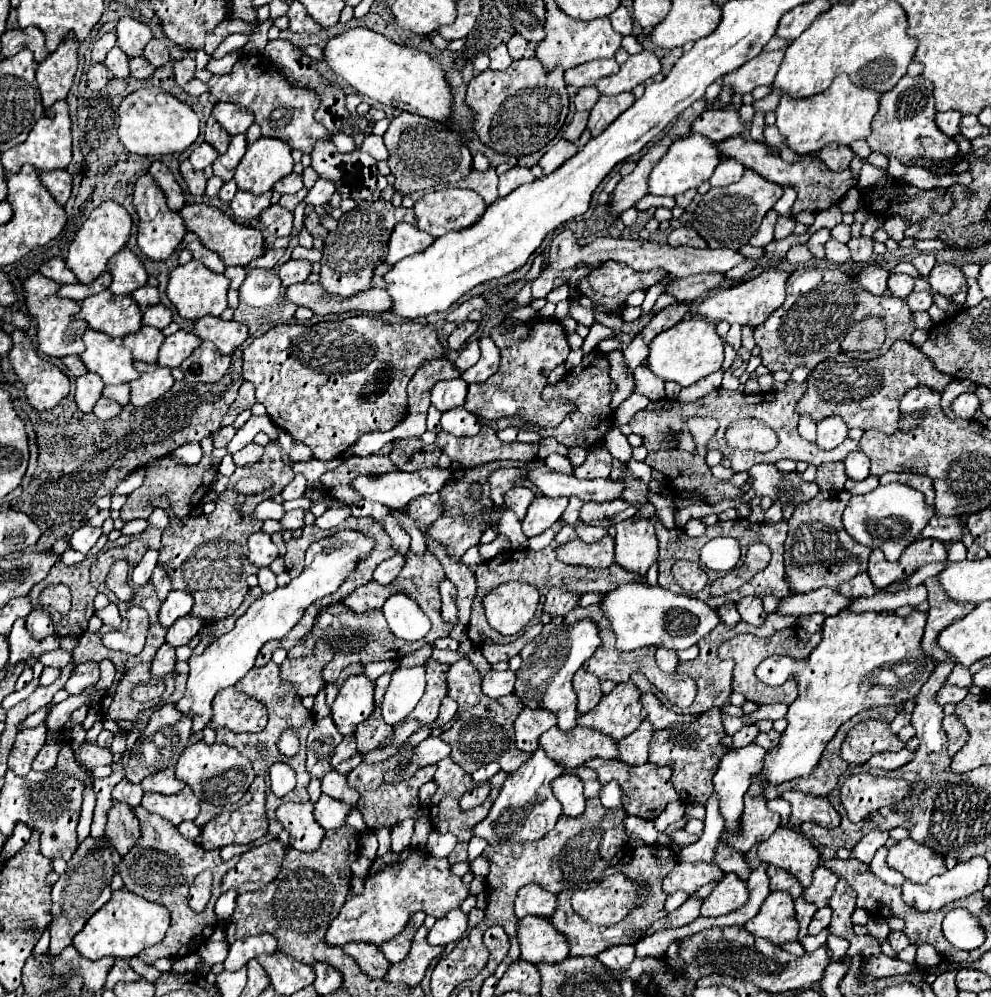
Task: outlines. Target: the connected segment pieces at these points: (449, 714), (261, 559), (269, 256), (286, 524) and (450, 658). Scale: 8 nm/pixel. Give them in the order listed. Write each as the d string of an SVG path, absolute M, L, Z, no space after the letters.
M449 696L444 697L441 706L439 708L439 716L437 720L429 727L434 729L436 725L441 726L450 722L458 710L458 704L452 700Z
M264 531L252 533L248 537L248 547L250 547L250 563L258 567L268 567L276 557L278 557L278 547L272 543L270 535Z
M278 249L278 251L268 251L264 257L260 257L260 259L256 259L256 261L252 261L248 267L274 267L278 261L280 261L280 257L284 255L284 249Z
M295 509L285 513L284 517L280 520L284 530L296 530L304 526L304 516L302 509Z
M434 649L434 655L432 655L432 659L438 659L440 663L454 663L462 657L464 657L464 653L460 653L460 651L440 651L440 649Z

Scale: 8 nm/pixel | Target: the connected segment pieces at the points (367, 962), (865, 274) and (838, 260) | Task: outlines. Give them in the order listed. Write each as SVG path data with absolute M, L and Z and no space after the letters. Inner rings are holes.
M350 943L344 945L344 951L358 961L362 971L372 979L382 979L386 975L386 969L392 965L386 955L380 951L380 947L370 943Z
M866 265L866 267L862 267L854 275L854 279L868 293L872 293L872 295L884 295L888 291L888 287L886 287L888 275L890 275L890 271L886 267L882 267L882 265Z
M830 239L826 243L826 259L836 263L836 265L842 265L842 263L846 263L850 259L850 249L844 243Z

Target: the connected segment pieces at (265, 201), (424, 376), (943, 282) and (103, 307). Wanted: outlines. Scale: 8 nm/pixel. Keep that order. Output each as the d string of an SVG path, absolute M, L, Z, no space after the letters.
M238 191L230 207L238 219L256 219L264 209L270 207L270 199L272 199L272 191L262 193L262 195Z
M432 361L428 365L422 365L418 369L418 375L408 385L408 411L410 413L426 413L430 407L430 389L436 385L436 381L452 379L458 371L454 369L452 361Z
M942 263L942 265L936 265L928 277L930 285L934 291L938 291L940 295L944 297L952 297L960 291L968 291L968 285L966 285L966 277L962 275L962 271L954 265L948 265L948 263Z
M108 289L82 301L82 309L76 315L88 321L96 331L110 337L126 337L142 327L142 311L130 295L114 295Z

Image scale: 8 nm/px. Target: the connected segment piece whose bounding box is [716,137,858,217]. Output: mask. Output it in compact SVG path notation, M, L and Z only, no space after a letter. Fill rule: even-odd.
M732 137L732 139L726 139L722 143L716 145L720 149L720 153L728 159L736 159L740 161L744 167L756 171L758 175L766 177L768 181L774 181L778 185L790 185L796 189L798 197L790 209L790 217L796 217L798 213L802 211L812 211L812 213L818 213L818 211L824 211L824 209L830 209L832 205L836 205L848 189L852 187L858 187L858 175L852 173L850 169L846 171L830 171L818 157L800 157L798 161L794 163L786 163L782 157L774 155L770 151L768 145L760 143L760 141L754 141L752 137Z

